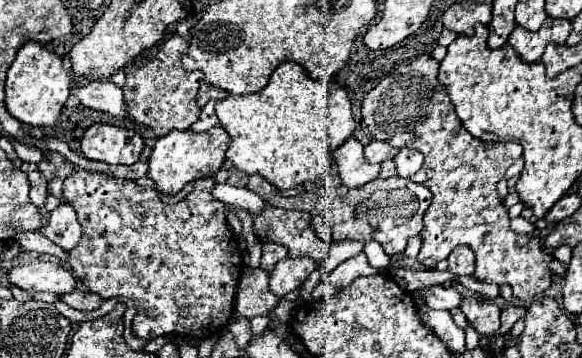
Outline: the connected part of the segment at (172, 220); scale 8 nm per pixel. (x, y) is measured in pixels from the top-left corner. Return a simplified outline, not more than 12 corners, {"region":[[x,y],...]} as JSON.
{"region":[[73,167],[67,261],[133,335],[219,335],[243,259],[213,179],[171,207]]}

